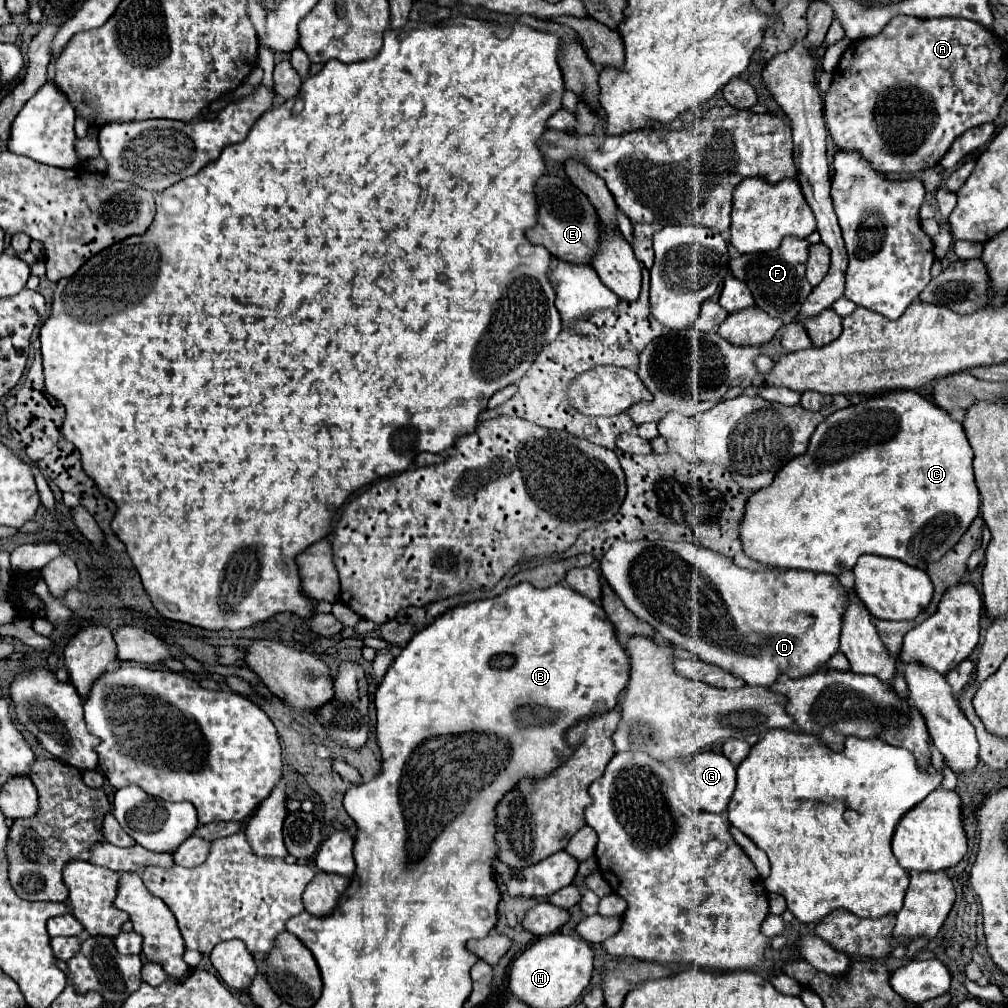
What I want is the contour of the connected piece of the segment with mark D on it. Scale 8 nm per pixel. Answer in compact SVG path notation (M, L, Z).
M617 540L613 542L613 546L609 548L609 552L603 556L601 560L601 574L605 576L605 580L609 582L609 586L615 590L615 594L625 602L625 606L641 620L649 622L665 640L669 640L673 646L679 648L687 648L691 650L697 658L701 658L703 662L715 664L739 678L743 678L749 686L757 684L757 686L765 686L769 688L775 678L783 672L789 678L801 678L807 674L817 672L819 668L823 668L827 664L827 660L839 650L839 636L841 636L841 622L843 622L843 612L849 604L845 588L839 584L839 580L833 574L813 574L809 570L769 570L769 572L749 572L745 568L733 566L733 562L729 562L729 558L713 552L713 550L705 550L699 548L691 542L665 542L665 540L657 540L657 542L649 542L649 540L635 540L635 542L623 542Z

